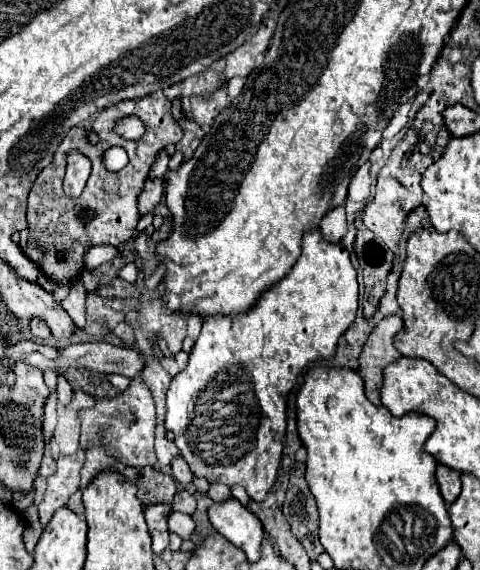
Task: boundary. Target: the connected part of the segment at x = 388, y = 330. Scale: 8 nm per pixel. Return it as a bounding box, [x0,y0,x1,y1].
[359,314,403,404]

